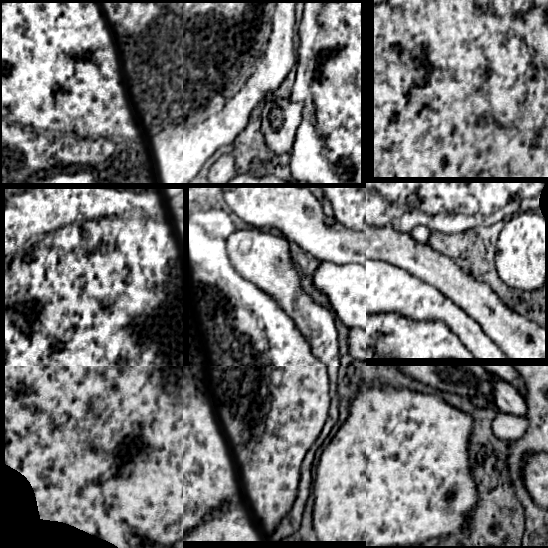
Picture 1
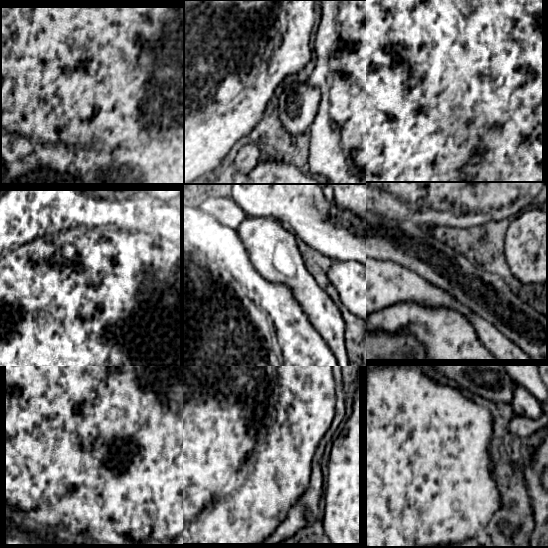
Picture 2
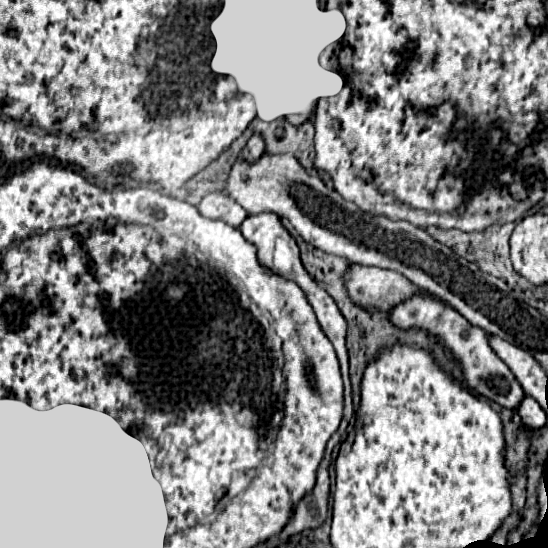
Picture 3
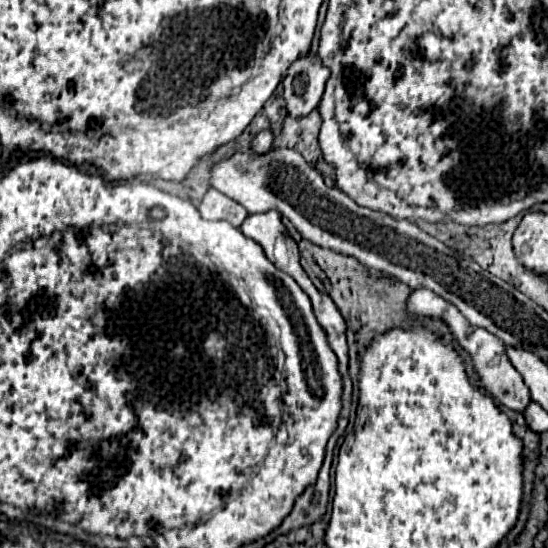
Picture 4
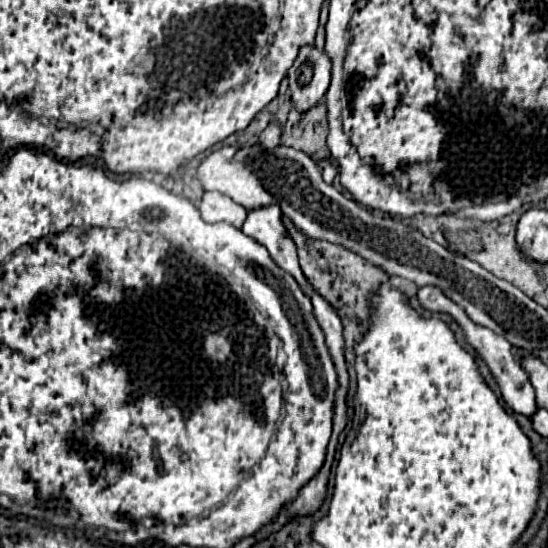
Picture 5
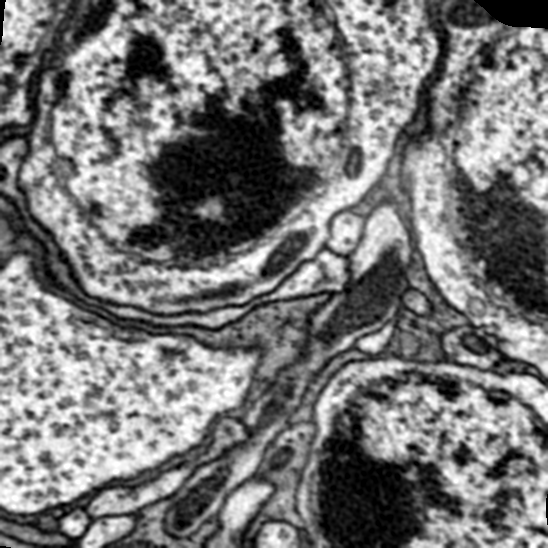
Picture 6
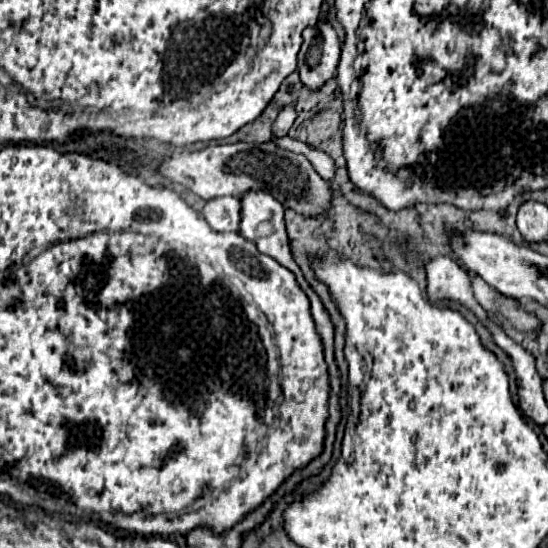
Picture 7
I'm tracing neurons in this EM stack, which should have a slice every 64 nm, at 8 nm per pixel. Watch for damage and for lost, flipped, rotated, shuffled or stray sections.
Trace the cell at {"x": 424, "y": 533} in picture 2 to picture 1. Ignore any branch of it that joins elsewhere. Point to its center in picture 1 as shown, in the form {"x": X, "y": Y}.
{"x": 397, "y": 476}

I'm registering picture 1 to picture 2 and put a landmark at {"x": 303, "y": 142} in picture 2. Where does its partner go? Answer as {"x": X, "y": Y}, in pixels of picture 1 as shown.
{"x": 289, "y": 146}

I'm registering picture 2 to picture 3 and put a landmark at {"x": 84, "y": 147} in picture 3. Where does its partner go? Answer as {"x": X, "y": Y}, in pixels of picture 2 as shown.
{"x": 85, "y": 155}

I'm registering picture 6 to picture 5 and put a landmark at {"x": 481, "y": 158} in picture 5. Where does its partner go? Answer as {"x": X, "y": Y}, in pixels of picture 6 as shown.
{"x": 354, "y": 497}

